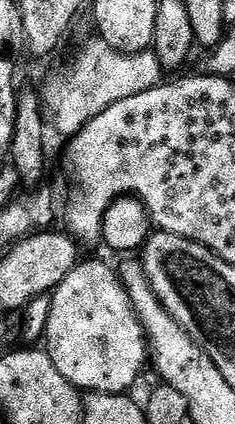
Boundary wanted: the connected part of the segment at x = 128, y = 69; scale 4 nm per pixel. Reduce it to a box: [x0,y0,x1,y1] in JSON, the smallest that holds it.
[40,37,164,137]

